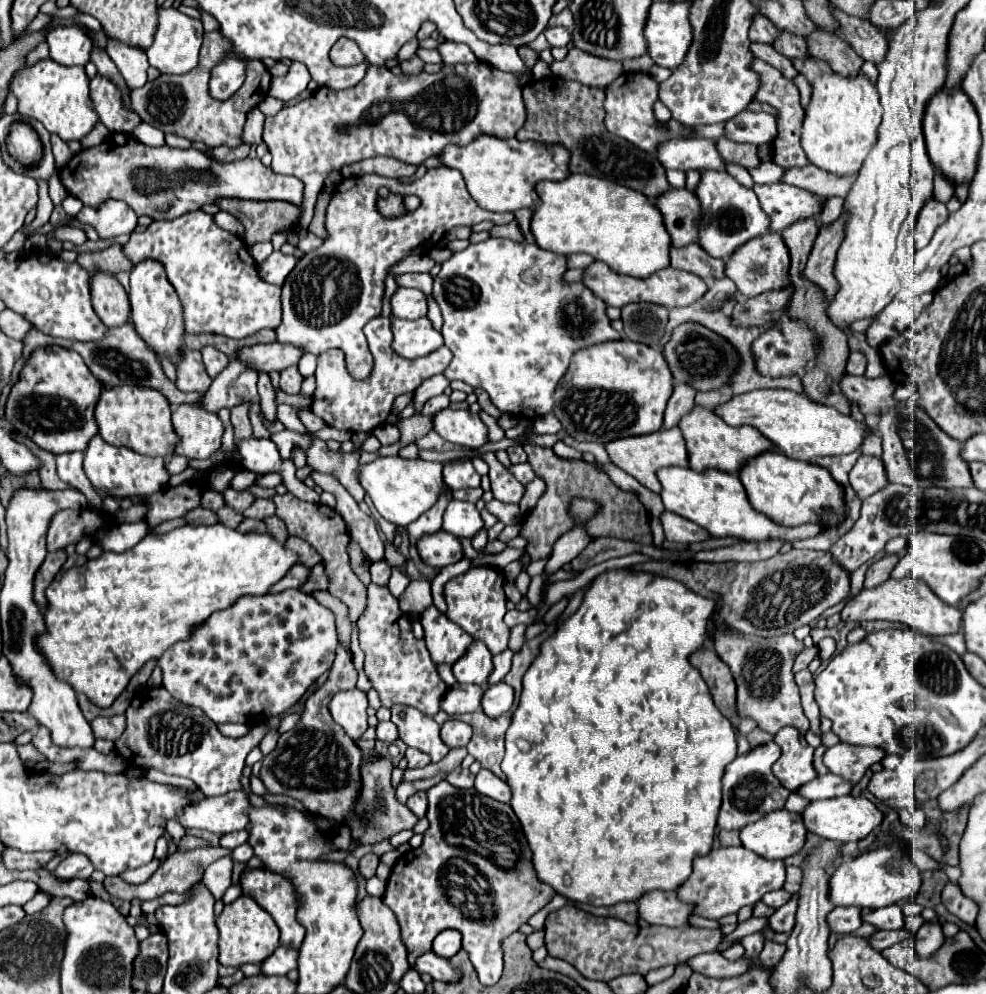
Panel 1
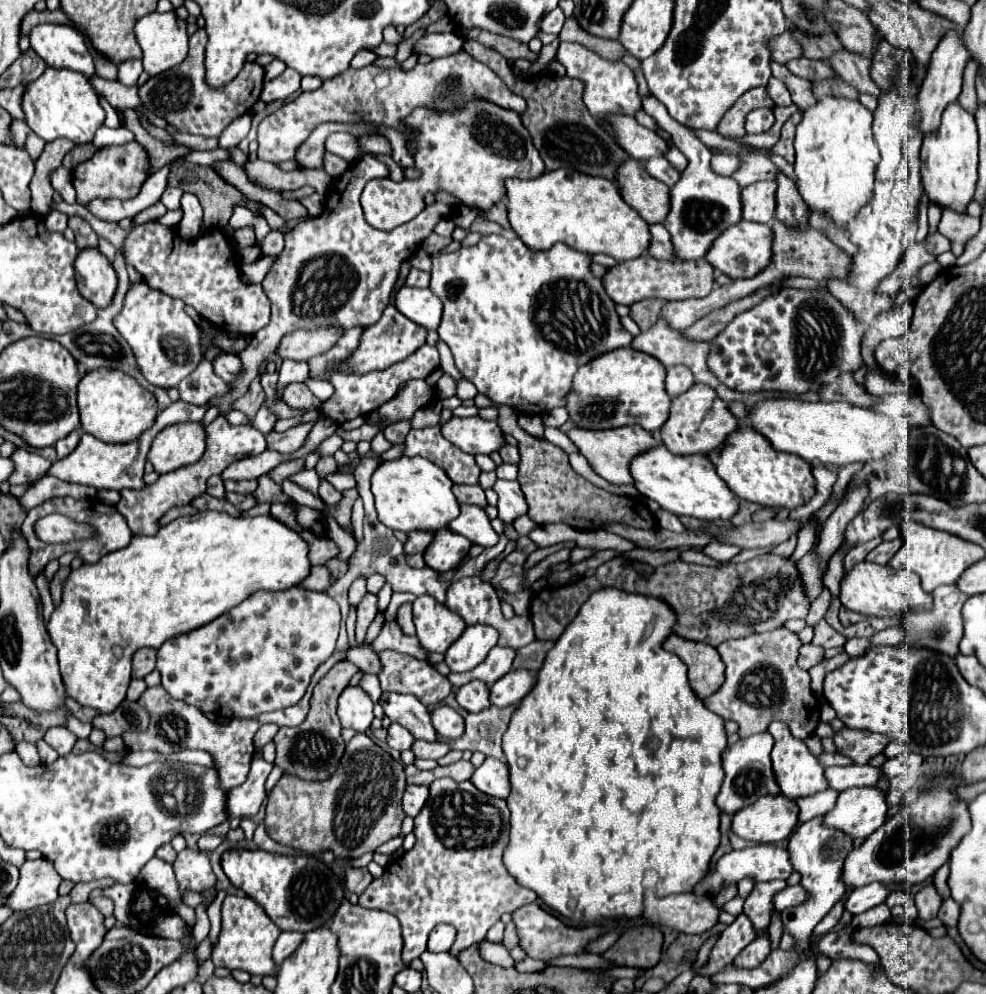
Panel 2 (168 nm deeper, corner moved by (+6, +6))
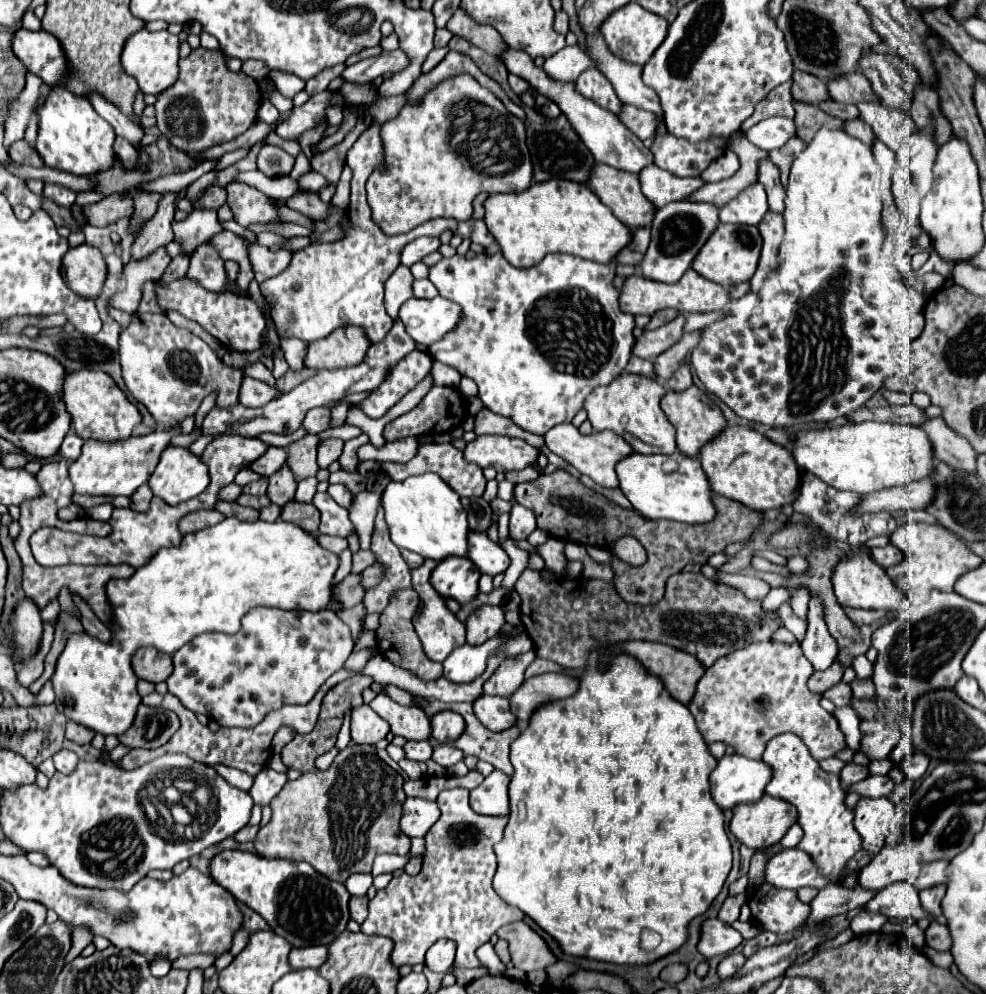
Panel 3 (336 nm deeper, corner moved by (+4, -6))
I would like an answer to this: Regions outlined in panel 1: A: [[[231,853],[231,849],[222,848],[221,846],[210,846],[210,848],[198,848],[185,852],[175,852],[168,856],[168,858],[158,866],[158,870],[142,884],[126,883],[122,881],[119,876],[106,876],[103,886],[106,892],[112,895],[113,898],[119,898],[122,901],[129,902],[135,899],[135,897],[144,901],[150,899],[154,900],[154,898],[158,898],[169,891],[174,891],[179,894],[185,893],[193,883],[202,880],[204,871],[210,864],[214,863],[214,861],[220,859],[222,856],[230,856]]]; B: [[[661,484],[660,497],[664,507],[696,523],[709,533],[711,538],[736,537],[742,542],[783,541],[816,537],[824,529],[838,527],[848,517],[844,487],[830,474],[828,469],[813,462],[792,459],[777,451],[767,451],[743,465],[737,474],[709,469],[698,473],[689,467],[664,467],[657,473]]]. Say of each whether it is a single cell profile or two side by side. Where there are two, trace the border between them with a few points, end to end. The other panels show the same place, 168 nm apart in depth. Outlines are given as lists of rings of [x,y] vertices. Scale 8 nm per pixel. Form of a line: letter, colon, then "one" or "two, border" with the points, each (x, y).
A: one
B: two, border (737, 474), (749, 502), (774, 522), (783, 526), (813, 523), (823, 529)

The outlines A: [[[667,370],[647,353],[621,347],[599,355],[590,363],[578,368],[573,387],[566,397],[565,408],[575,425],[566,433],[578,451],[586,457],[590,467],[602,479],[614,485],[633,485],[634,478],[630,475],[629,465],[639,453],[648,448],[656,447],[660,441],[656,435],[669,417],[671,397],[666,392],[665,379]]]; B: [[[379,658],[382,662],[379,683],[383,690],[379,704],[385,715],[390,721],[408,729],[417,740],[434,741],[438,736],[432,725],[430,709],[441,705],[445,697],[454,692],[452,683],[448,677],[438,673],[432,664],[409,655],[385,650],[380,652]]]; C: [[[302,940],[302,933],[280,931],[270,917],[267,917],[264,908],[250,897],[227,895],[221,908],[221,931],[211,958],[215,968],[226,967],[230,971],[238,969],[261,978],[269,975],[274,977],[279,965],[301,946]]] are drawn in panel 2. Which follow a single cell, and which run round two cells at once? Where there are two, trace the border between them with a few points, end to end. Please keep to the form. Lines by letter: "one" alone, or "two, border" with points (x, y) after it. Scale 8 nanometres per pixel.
A: two, border (576, 426), (590, 429), (605, 429), (625, 424), (634, 424), (655, 435)
B: two, border (383, 692), (395, 691), (413, 694), (429, 709)
C: two, border (283, 932), (277, 937), (272, 950), (273, 960), (278, 966)

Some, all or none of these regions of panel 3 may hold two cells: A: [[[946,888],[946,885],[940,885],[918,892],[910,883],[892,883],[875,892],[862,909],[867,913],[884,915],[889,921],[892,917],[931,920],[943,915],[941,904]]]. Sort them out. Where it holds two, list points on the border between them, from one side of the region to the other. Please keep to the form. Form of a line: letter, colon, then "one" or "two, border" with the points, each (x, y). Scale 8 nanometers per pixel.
A: two, border (919, 892), (918, 898), (921, 906), (932, 918)

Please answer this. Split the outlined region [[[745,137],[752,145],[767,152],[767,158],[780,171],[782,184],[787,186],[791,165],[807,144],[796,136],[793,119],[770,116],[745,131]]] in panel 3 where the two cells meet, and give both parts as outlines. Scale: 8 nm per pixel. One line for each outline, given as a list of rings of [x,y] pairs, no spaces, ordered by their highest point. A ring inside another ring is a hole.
[[[777,116],[763,119],[753,127],[750,127],[748,131],[745,131],[745,137],[748,138],[748,142],[766,152],[779,149],[793,136],[796,136],[793,119]]]
[[[793,136],[779,149],[767,152],[767,158],[778,167],[781,174],[781,182],[784,186],[787,186],[789,181],[789,171],[794,159],[806,148],[806,144],[800,137]]]

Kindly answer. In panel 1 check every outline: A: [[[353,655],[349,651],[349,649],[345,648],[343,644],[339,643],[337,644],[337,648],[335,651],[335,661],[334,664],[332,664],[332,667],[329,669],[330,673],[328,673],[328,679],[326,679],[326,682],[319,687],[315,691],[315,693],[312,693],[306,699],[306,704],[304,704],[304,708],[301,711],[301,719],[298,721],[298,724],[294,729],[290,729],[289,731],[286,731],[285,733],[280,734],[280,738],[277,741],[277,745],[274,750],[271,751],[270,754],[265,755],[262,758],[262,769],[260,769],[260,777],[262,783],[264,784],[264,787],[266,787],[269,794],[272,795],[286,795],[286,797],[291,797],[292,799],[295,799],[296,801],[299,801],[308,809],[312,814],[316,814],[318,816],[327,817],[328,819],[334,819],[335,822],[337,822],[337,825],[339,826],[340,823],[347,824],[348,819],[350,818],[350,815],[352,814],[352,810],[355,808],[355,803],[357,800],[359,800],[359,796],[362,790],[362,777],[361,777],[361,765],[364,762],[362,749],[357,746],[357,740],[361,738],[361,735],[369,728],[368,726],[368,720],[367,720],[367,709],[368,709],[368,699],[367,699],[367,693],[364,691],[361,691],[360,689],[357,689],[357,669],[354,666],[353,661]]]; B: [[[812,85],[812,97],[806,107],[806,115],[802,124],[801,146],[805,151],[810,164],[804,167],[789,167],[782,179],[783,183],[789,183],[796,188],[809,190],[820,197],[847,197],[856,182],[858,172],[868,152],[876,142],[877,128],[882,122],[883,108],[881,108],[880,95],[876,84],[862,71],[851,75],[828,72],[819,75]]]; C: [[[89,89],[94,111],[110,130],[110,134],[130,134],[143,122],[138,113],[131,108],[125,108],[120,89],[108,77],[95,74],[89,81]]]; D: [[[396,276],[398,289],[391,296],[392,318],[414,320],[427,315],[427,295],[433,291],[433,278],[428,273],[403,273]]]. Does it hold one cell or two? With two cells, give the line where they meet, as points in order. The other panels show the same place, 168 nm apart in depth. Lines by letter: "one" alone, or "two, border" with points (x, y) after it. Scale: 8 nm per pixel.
A: two, border (355, 688), (340, 690), (327, 705), (331, 717), (355, 742)
B: two, border (810, 164), (814, 164), (835, 175), (857, 173)
C: one
D: two, border (400, 287), (418, 288), (426, 295)

